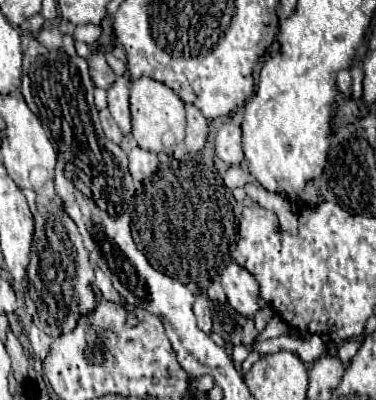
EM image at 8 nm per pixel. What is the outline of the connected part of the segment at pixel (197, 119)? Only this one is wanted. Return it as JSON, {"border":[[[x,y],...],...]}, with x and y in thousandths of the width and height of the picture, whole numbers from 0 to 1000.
{"border":[[[497,258],[492,278],[497,278],[497,343],[492,343],[492,363],[497,363],[503,378],[535,378],[545,353],[551,353],[556,303],[535,288],[535,278],[513,258]]]}

